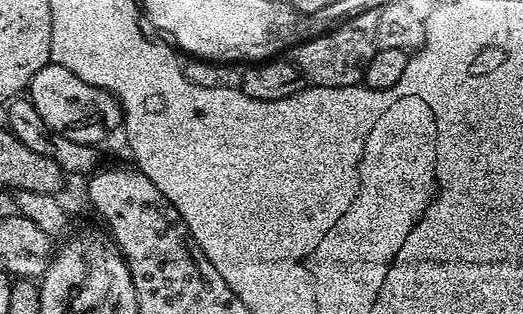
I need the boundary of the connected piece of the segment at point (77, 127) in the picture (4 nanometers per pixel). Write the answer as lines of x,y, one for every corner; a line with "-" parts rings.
54,62
45,65
30,81
28,97
48,127
52,128
54,132
58,132
64,135
64,137
72,139
74,142
88,145
101,144
100,141
117,130
119,132
124,123
122,107
114,94
108,93
102,88
92,87
91,84
80,79
74,72
69,71
66,67
60,67

